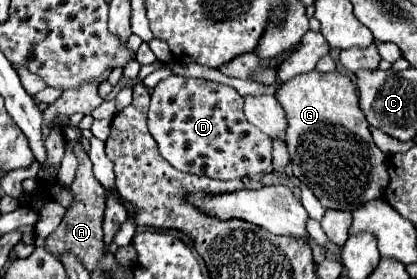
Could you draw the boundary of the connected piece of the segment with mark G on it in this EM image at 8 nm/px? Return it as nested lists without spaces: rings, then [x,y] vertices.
[[[318,71],[296,75],[294,79],[280,85],[280,89],[276,91],[276,99],[288,119],[286,143],[294,177],[310,187],[326,209],[354,211],[384,193],[384,189],[388,187],[388,159],[386,153],[382,153],[372,141],[368,121],[364,119],[364,113],[358,105],[356,87],[348,75],[338,71],[332,71],[328,75],[320,75]]]

